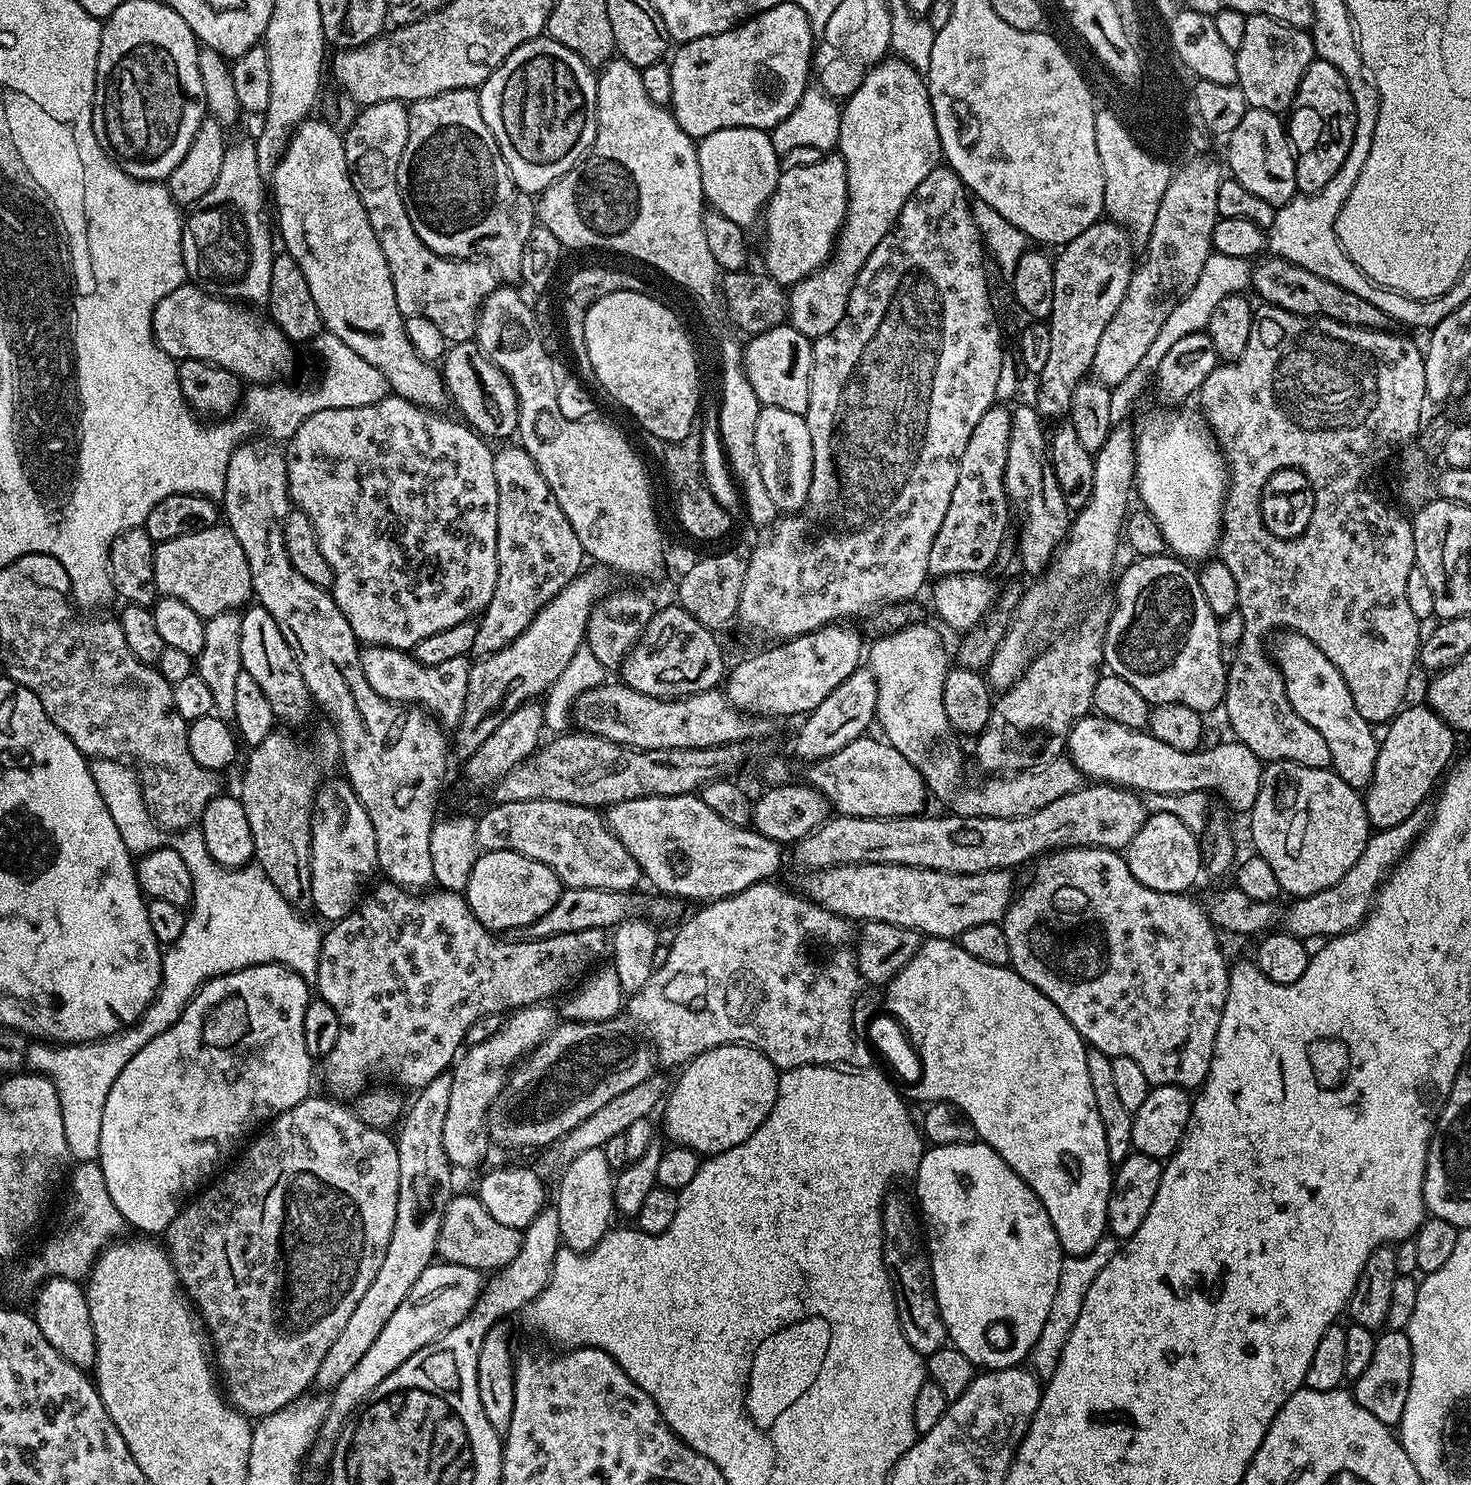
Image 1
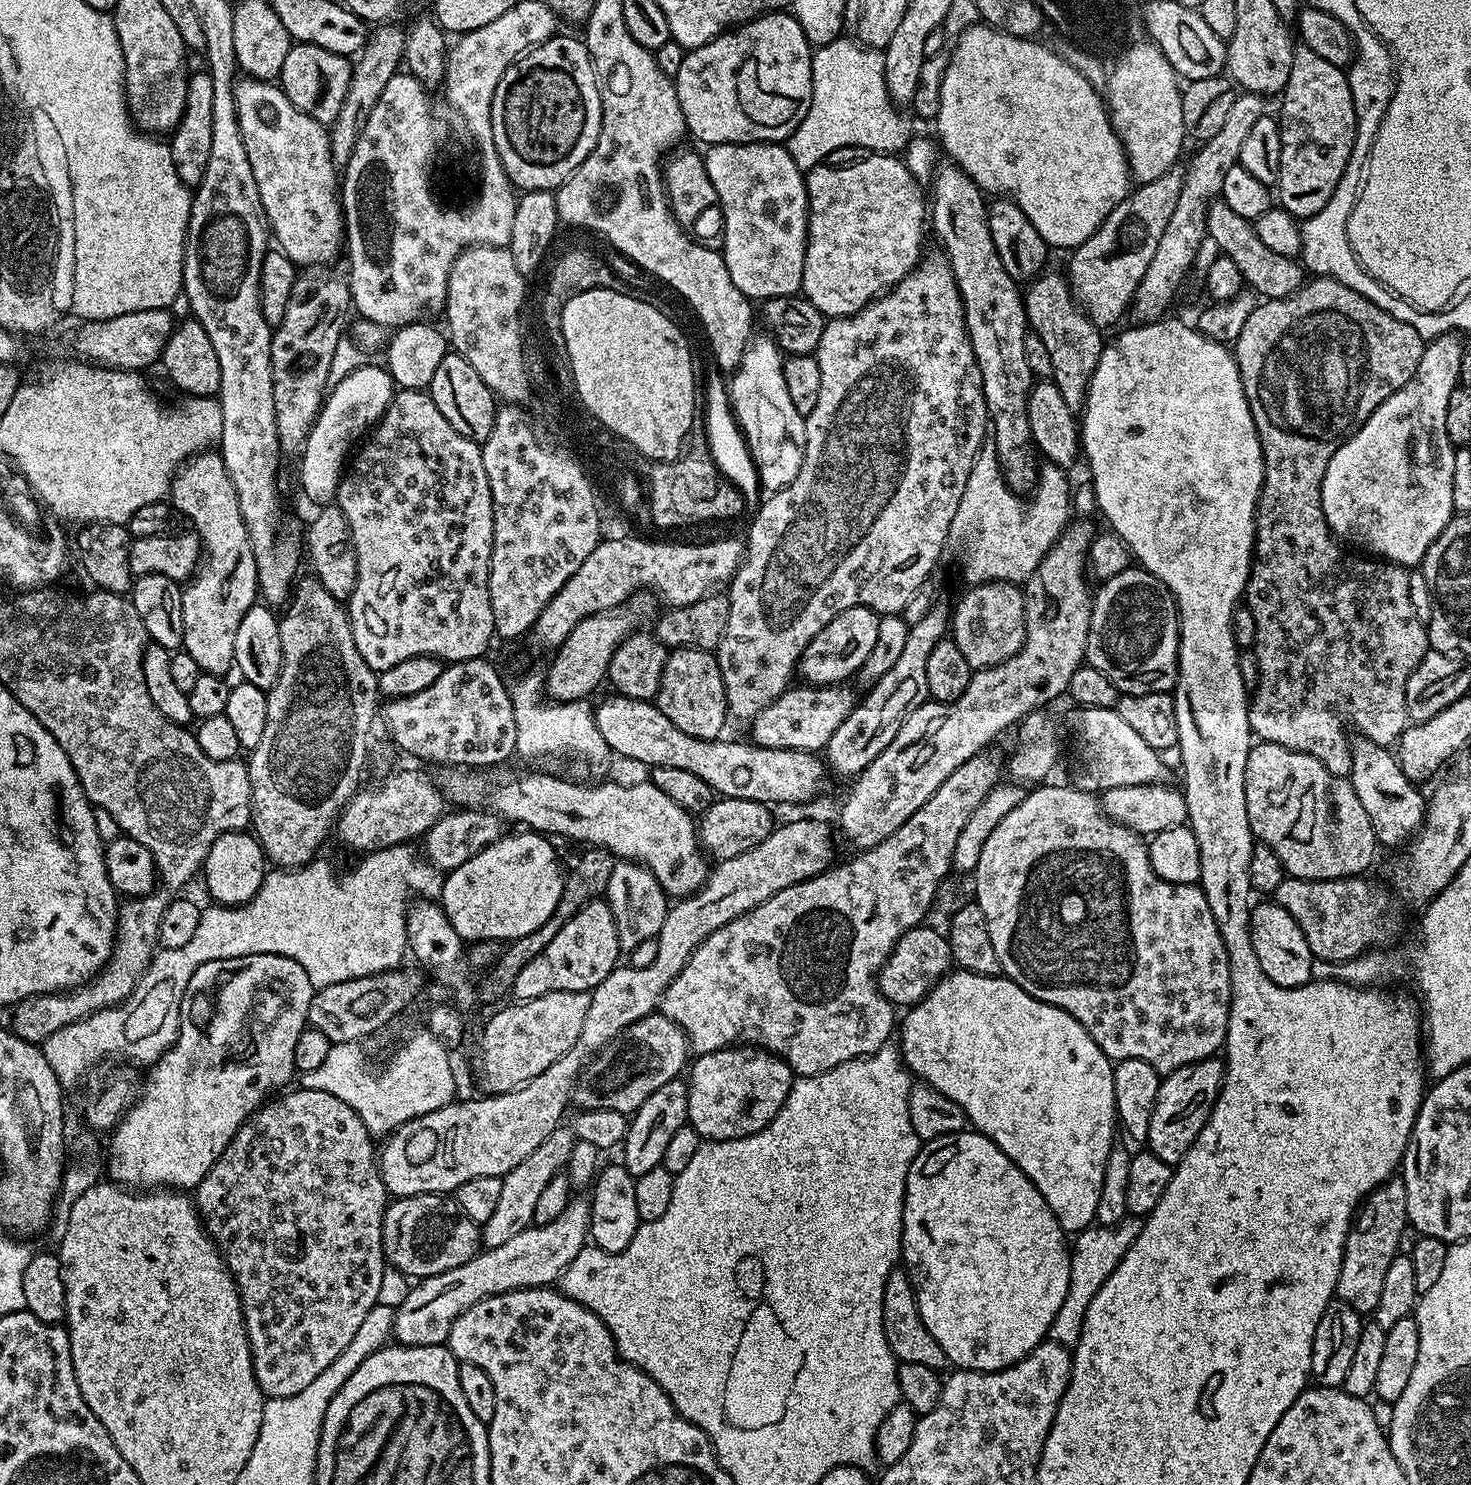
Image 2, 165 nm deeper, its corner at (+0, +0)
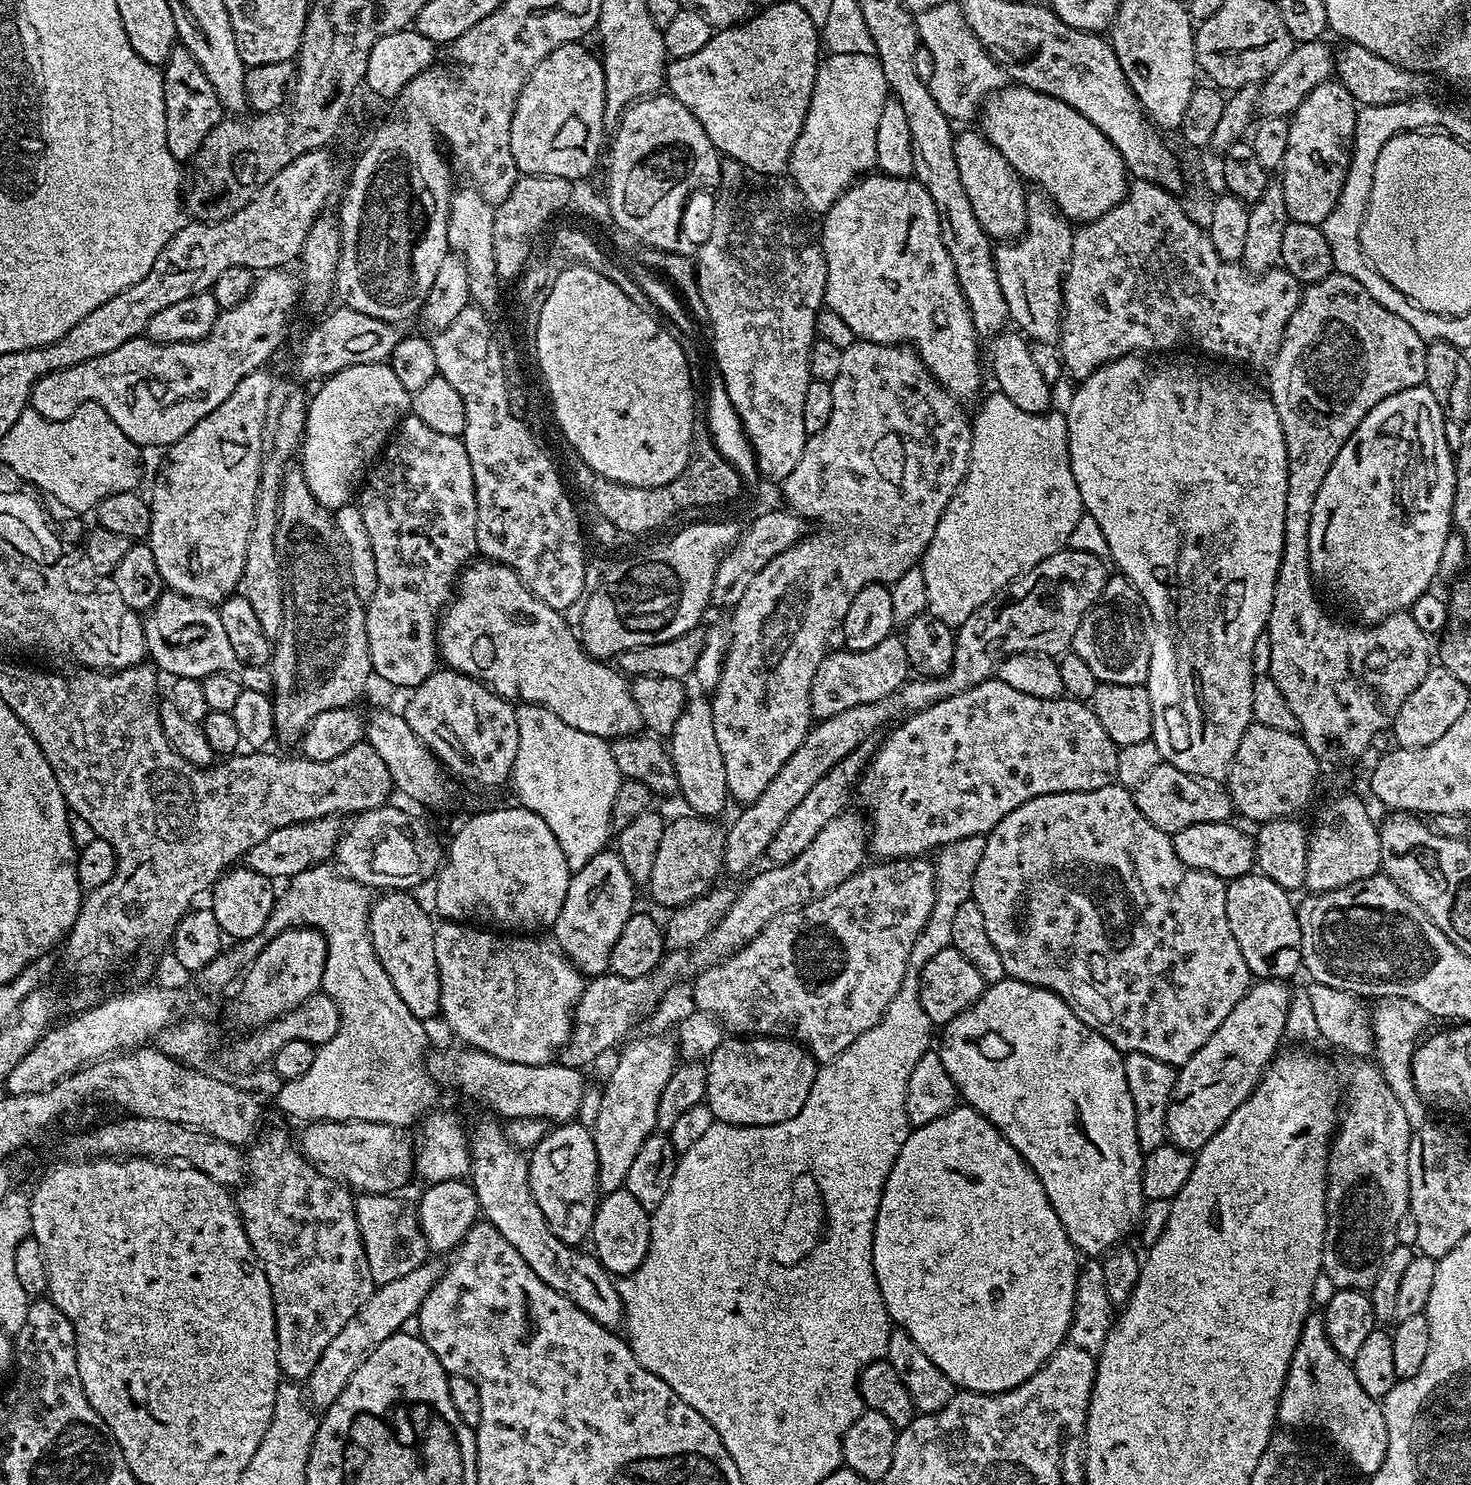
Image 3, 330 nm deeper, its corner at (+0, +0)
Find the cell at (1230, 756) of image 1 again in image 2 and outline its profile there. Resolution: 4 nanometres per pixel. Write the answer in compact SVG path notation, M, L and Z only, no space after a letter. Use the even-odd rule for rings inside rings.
M1073 707L1068 724L1076 742L1076 768L1071 785L1083 792L1103 794L1106 789L1165 783L1170 769L1160 760L1160 753L1147 746L1135 729L1123 721L1113 708Z

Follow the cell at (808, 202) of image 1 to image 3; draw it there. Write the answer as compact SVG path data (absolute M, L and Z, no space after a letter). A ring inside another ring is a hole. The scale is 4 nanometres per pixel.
M865 175L863 179L839 196L834 202L834 206L830 206L830 210L823 213L822 220L824 220L824 225L821 226L820 232L818 228L818 243L824 251L824 265L826 266L823 307L827 311L829 308L853 332L856 340L869 340L875 344L899 344L915 348L920 360L950 395L961 402L969 402L968 400L972 399L975 401L981 395L980 348L976 345L978 333L970 318L968 303L958 286L958 278L954 274L954 262L950 262L950 254L946 254L946 246L942 242L942 230L938 222L938 210L934 206L934 198L930 198L930 194L926 194L920 181L907 176Z

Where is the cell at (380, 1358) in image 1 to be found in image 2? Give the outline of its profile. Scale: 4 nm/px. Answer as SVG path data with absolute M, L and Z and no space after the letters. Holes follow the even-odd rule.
M569 1199L566 1210L554 1218L554 1222L536 1224L533 1227L522 1230L522 1234L514 1234L502 1246L497 1248L484 1248L476 1253L470 1262L458 1266L454 1270L446 1270L437 1276L425 1276L404 1296L400 1308L395 1309L396 1317L392 1327L392 1336L401 1345L413 1348L414 1346L430 1346L431 1344L444 1344L447 1341L454 1322L467 1308L474 1306L487 1296L496 1296L500 1292L513 1292L519 1288L542 1288L552 1286L559 1281L560 1276L578 1258L578 1254L589 1243L590 1233L588 1230L588 1215L590 1214L590 1203L587 1199Z

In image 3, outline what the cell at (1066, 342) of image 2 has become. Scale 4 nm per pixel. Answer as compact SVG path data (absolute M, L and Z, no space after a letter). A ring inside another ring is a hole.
M1039 190L1027 193L1028 225L1024 234L995 249L998 286L1006 298L1008 319L1029 341L1056 344L1064 315L1064 274L1072 253L1073 225L1063 216L1049 196Z

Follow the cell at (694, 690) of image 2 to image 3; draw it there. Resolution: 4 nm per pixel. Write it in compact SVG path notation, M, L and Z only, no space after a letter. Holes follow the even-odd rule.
M696 696L685 703L678 722L670 737L670 755L677 774L679 795L684 795L689 813L705 818L719 817L719 812L730 804L728 783L726 782L726 762L722 762L722 750L714 734L714 714L707 699Z

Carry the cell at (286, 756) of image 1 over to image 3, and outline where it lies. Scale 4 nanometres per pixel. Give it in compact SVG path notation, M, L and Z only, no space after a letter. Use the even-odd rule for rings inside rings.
M292 466L284 473L284 485L280 491L280 513L278 514L278 530L276 531L276 545L280 551L280 562L284 570L284 625L279 636L274 640L274 651L271 653L270 667L272 669L272 686L274 689L274 726L281 737L288 740L299 741L304 735L305 728L314 716L326 710L346 708L355 705L356 699L364 692L368 679L373 679L374 673L370 662L370 650L366 638L366 618L364 617L366 605L354 594L354 582L350 582L350 566L348 565L348 547L336 525L335 515L318 498L310 492L306 478L299 467Z

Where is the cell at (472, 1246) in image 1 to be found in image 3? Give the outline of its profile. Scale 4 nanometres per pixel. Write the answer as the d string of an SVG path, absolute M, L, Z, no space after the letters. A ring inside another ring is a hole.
M370 1192L356 1196L356 1217L366 1250L366 1262L370 1262L370 1274L377 1285L403 1278L410 1270L429 1259L430 1249L420 1228L417 1209L396 1194Z

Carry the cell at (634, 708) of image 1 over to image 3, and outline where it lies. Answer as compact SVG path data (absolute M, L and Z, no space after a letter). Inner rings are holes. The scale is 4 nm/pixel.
M899 635L886 637L870 650L839 651L825 654L814 674L814 682L810 686L810 706L816 720L834 718L834 714L842 714L842 710L850 710L853 706L878 702L878 698L901 688L909 679L910 665L904 641Z

